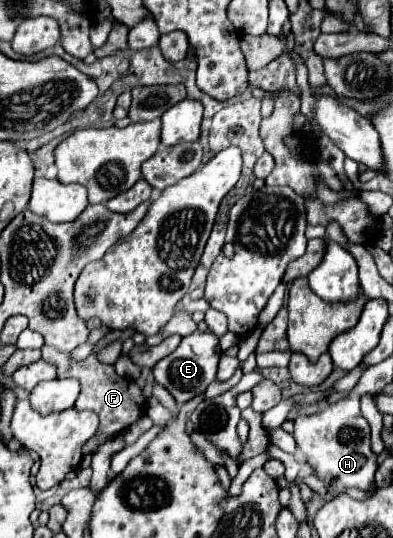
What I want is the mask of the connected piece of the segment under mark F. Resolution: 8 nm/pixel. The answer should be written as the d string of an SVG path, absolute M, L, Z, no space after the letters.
M43 346L41 352L43 352L45 362L57 366L57 378L75 378L75 380L79 380L81 392L79 392L79 398L75 402L75 410L91 410L99 416L99 428L93 434L93 438L89 438L89 442L85 442L83 454L97 452L97 448L103 446L109 436L123 432L141 414L145 414L145 402L143 402L143 396L141 396L141 388L133 380L117 376L113 366L101 364L93 354L87 356L85 360L81 360L81 362L73 362L73 360L69 360L67 354L61 354L61 352L53 350L53 346Z

